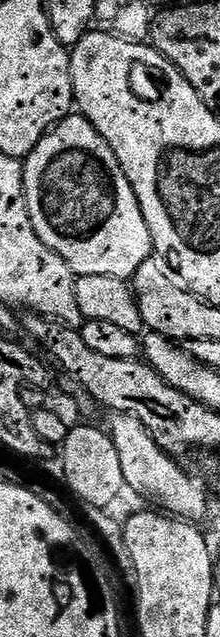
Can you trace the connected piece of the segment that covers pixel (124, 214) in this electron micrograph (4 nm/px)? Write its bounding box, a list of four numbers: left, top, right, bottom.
[23,114,154,280]

